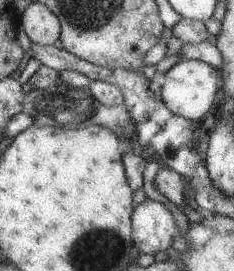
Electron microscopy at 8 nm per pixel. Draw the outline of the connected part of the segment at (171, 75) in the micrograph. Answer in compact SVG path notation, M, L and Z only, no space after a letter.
M178 60L168 70L159 76L160 96L166 108L170 109L173 115L196 121L204 119L206 112L212 112L214 94L218 88L218 74L212 65L197 60Z

